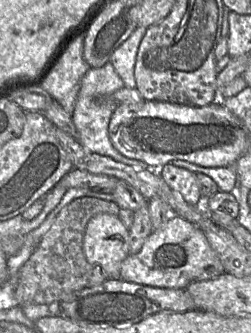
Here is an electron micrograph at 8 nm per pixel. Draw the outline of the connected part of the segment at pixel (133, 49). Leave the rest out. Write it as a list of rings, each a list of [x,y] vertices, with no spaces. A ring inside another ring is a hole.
[[[137,26],[131,35],[113,52],[110,62],[126,88],[136,88],[135,63],[140,42],[147,28]]]

